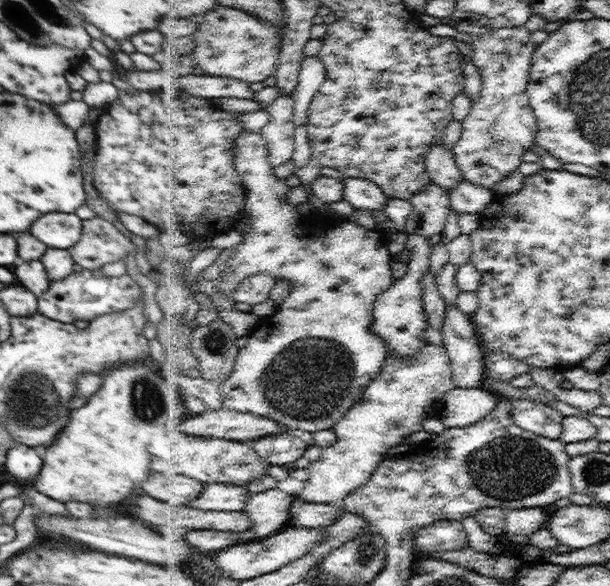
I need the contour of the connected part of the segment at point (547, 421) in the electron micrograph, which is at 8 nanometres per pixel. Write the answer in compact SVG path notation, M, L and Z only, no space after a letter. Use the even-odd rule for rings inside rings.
M529 399L513 402L513 418L525 429L553 441L562 439L565 427L563 413L553 409L551 404L544 404Z

